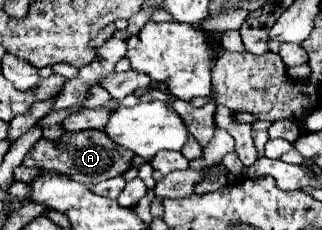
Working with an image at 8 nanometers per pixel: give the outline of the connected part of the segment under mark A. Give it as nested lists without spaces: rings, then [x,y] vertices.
[[[88,129],[88,131],[76,131],[76,133],[66,131],[58,141],[50,141],[50,139],[36,141],[32,149],[26,153],[22,165],[36,167],[40,171],[58,171],[60,175],[68,175],[72,181],[94,185],[128,171],[132,165],[132,157],[134,157],[132,151],[116,145],[104,131]]]

